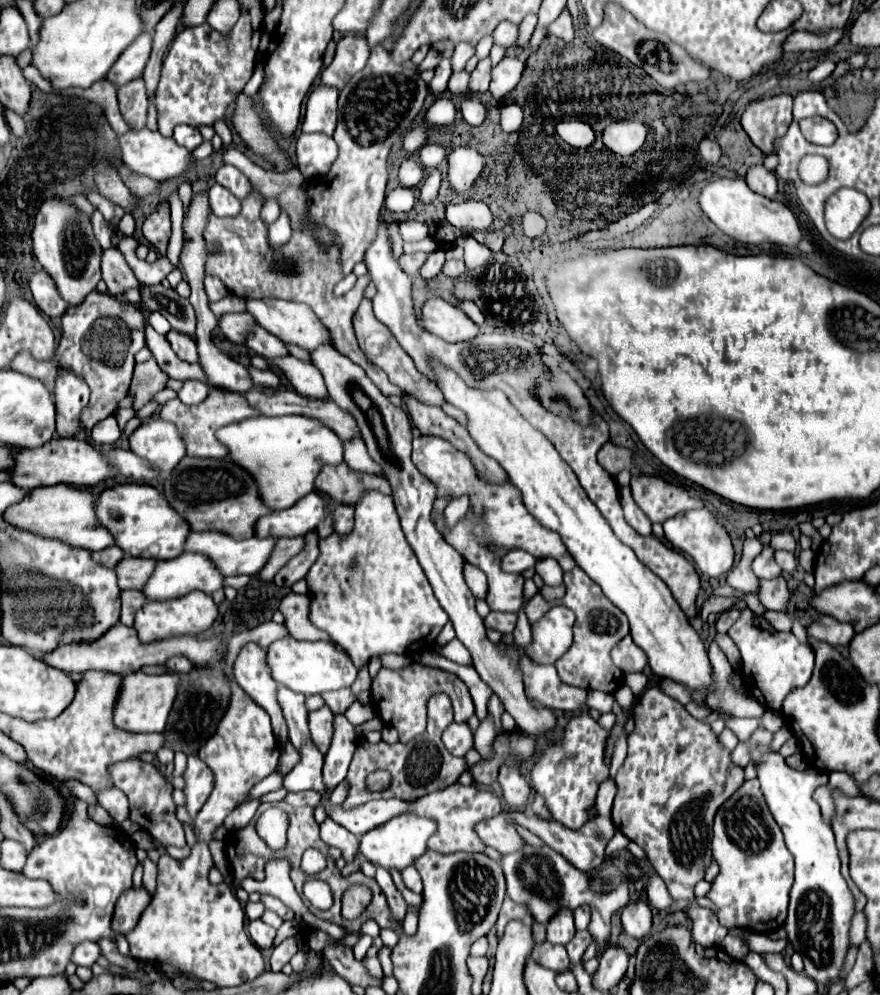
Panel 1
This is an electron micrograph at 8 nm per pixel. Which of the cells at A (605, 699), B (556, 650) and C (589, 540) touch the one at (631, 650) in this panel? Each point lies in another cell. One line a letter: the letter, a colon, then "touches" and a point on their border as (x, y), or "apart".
A: apart
B: apart
C: touches (639, 647)

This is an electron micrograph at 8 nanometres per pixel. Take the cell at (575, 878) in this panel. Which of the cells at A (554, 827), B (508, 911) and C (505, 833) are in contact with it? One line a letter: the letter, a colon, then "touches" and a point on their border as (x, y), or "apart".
A: touches (567, 860)
B: touches (522, 905)
C: touches (512, 852)

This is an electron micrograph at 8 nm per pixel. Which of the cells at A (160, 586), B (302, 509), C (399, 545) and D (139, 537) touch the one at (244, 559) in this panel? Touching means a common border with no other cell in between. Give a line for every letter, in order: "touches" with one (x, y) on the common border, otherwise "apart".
A: touches (209, 558)
B: touches (266, 536)
C: apart
D: touches (185, 541)

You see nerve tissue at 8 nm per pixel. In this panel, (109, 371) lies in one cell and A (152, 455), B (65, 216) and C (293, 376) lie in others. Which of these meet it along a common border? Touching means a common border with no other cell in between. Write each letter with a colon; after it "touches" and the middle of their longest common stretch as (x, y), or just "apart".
A: apart
B: touches (82, 300)
C: apart

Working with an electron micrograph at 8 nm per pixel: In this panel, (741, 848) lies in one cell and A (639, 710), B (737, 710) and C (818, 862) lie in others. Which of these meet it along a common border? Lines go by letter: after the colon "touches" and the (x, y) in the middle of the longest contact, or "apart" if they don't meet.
A: touches (715, 815)
B: apart
C: touches (784, 843)

